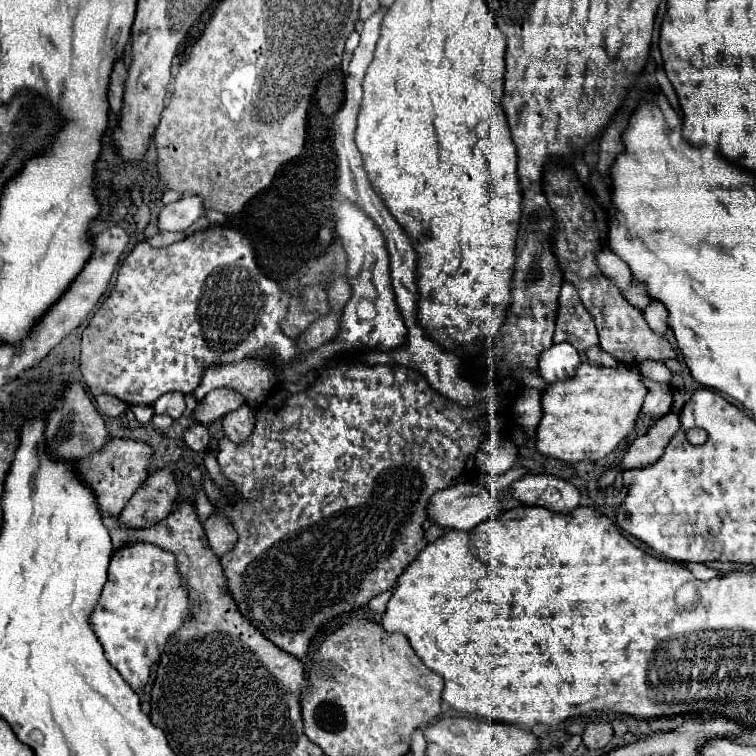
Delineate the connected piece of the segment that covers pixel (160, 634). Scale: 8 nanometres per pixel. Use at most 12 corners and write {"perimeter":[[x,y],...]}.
{"perimeter":[[113,552],[89,616],[105,658],[147,684],[187,620],[171,552]]}

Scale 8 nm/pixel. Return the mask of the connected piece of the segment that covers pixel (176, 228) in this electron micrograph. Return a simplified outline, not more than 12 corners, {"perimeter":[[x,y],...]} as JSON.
{"perimeter":[[185,196],[161,210],[159,232],[185,232],[205,206]]}

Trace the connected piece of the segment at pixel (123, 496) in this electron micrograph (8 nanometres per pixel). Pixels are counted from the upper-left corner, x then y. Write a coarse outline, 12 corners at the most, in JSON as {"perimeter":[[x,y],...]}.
{"perimeter":[[109,438],[73,460],[99,514],[117,518],[147,480],[153,448]]}

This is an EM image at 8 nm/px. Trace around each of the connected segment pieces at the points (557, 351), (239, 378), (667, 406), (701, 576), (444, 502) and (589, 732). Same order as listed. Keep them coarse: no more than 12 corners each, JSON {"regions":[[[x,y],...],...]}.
{"regions":[[[567,342],[541,352],[537,374],[547,384],[573,376],[579,354]],[[241,360],[203,372],[197,402],[227,383],[258,406],[275,384],[269,362]],[[641,378],[647,396],[643,416],[661,418],[671,410],[669,384]],[[685,564],[697,580],[711,580],[719,572],[707,564]],[[477,484],[435,492],[429,518],[471,530],[493,516],[497,500]],[[590,722],[583,732],[587,749],[603,749],[613,738],[609,722]]]}

